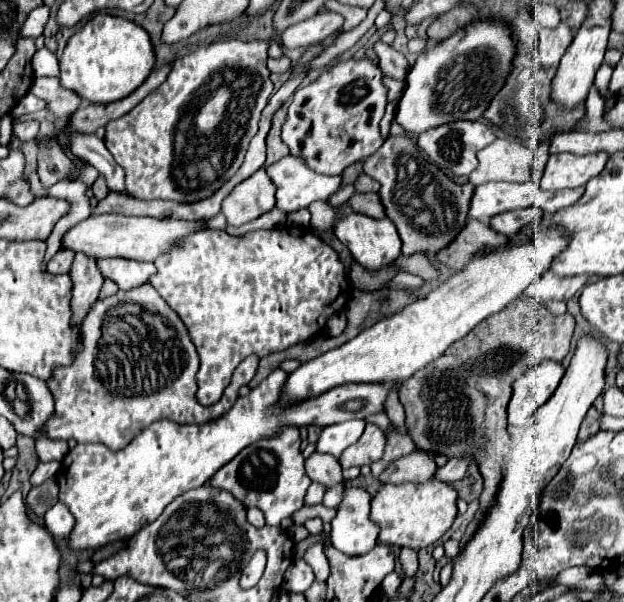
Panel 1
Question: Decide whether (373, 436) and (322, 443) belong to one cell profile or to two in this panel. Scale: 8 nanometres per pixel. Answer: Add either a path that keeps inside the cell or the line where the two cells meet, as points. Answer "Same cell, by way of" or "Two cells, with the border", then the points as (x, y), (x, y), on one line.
Two cells, with the border (338, 459), (349, 446), (352, 446), (357, 440), (361, 439), (366, 423)

